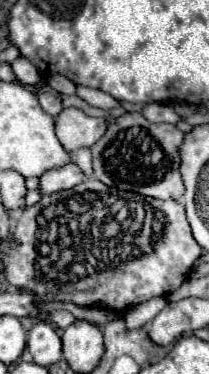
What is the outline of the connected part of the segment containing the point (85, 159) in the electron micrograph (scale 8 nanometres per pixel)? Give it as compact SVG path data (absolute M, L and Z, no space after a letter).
M79 149L73 153L73 161L79 165L81 173L85 173L87 179L93 177L93 167L91 167L91 153L89 149Z

